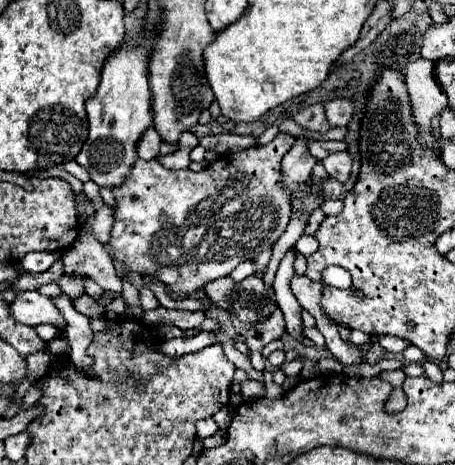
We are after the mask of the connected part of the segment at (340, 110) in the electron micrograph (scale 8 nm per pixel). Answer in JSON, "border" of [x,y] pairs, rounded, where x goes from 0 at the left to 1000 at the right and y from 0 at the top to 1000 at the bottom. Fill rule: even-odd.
{"border":[[[734,213],[734,217],[721,217],[712,230],[716,230],[721,265],[730,273],[765,269],[765,260],[778,247],[778,217],[774,213]]]}

